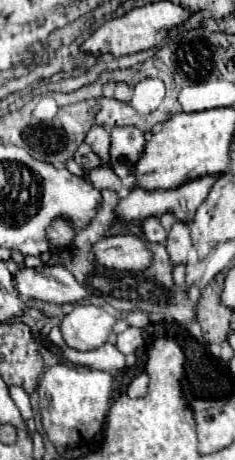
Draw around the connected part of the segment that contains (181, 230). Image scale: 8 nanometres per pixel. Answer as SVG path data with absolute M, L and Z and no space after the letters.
M175 222L173 228L169 230L167 238L167 254L169 262L175 268L177 264L193 264L197 261L196 252L193 250L191 240L189 240L189 226Z

